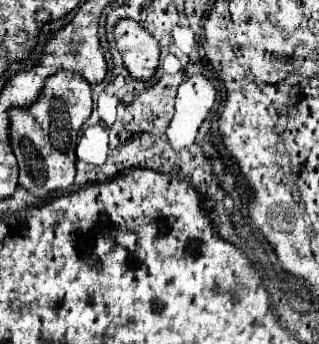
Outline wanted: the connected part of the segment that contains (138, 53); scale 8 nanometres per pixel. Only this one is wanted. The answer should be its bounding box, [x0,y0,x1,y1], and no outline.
[114,21,158,83]

